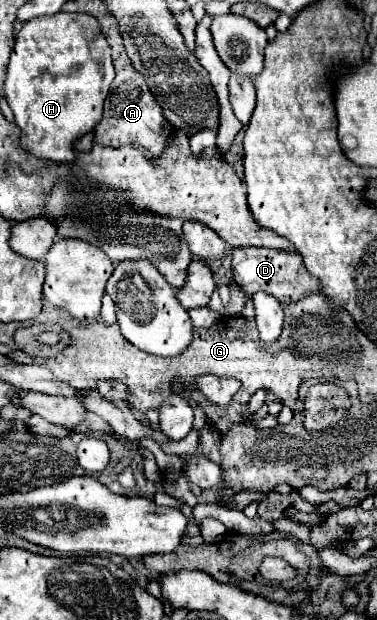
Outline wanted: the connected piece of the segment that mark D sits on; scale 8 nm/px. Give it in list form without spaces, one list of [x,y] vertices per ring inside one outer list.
[[[264,247],[234,249],[232,275],[234,275],[234,281],[248,295],[262,291],[262,293],[274,295],[282,305],[298,301],[300,297],[306,297],[310,293],[320,291],[320,283],[306,271],[302,257],[294,251],[278,251],[278,249],[264,249]]]

